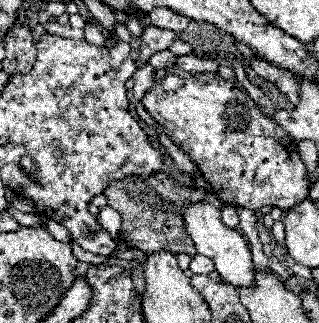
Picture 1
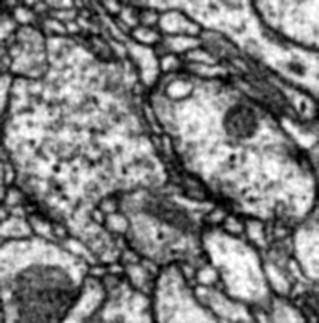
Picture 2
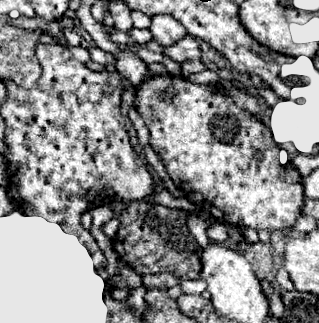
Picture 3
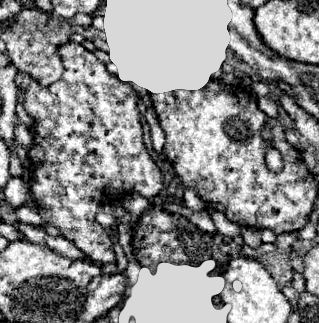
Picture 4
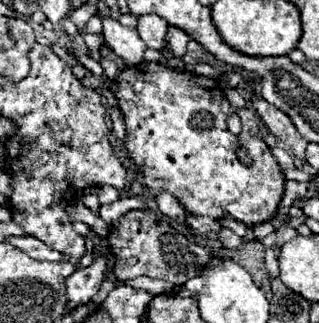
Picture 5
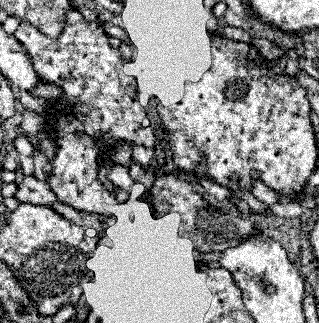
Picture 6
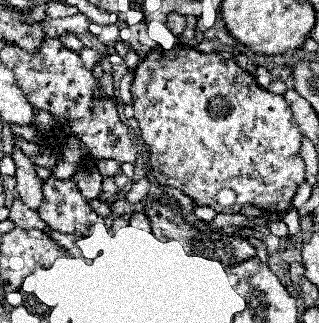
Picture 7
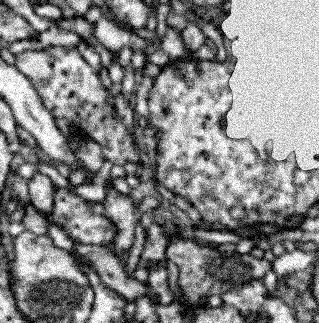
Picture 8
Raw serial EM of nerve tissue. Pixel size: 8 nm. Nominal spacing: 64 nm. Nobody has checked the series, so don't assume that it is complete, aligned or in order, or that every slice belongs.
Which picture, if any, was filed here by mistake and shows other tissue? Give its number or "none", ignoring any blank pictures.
none

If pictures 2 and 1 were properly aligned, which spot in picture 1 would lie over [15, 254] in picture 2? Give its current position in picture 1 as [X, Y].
[9, 249]

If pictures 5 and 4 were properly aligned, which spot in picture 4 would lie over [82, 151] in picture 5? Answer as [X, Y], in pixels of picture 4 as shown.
[114, 152]

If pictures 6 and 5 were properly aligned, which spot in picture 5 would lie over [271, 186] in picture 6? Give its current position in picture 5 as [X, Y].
[238, 216]

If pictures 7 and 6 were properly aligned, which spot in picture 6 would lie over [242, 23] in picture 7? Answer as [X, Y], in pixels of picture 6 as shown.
[261, 5]

